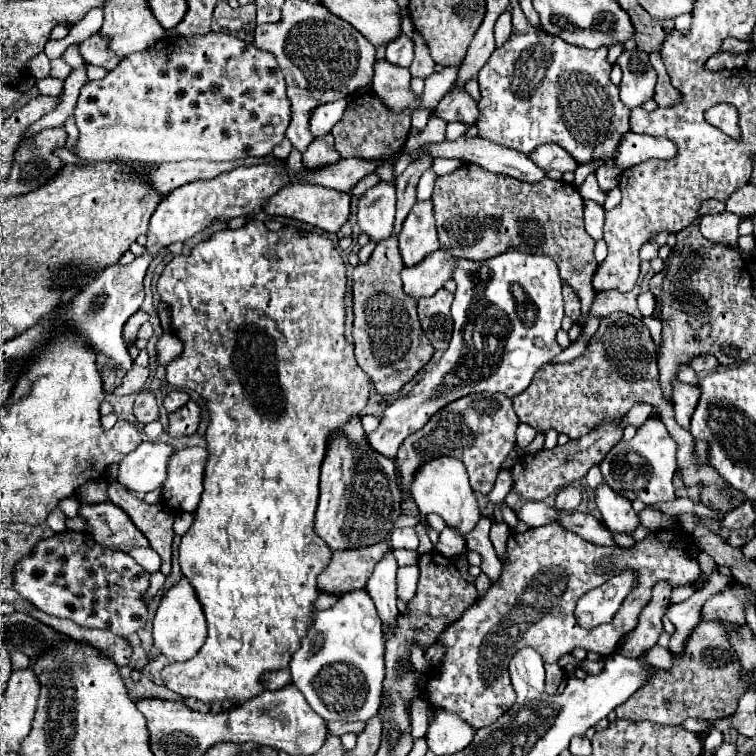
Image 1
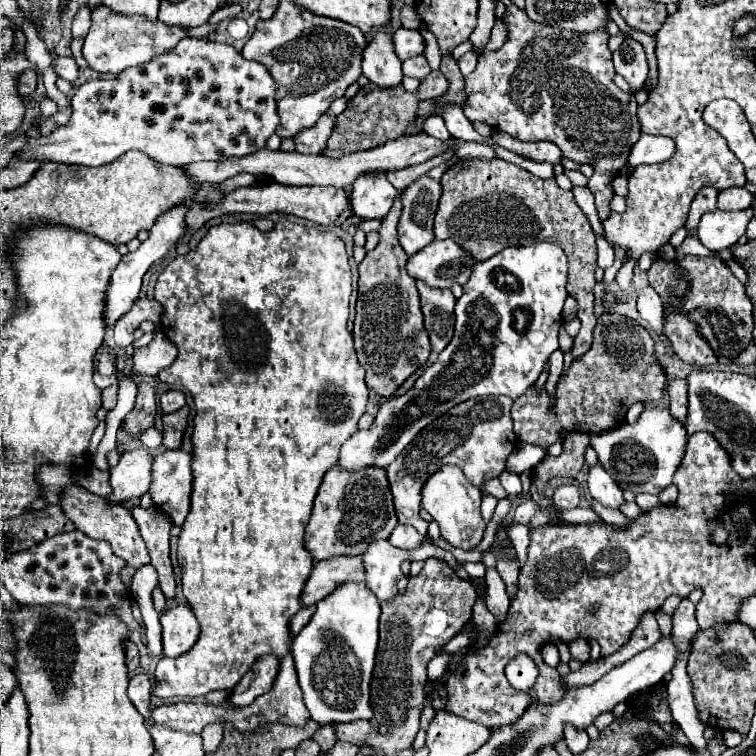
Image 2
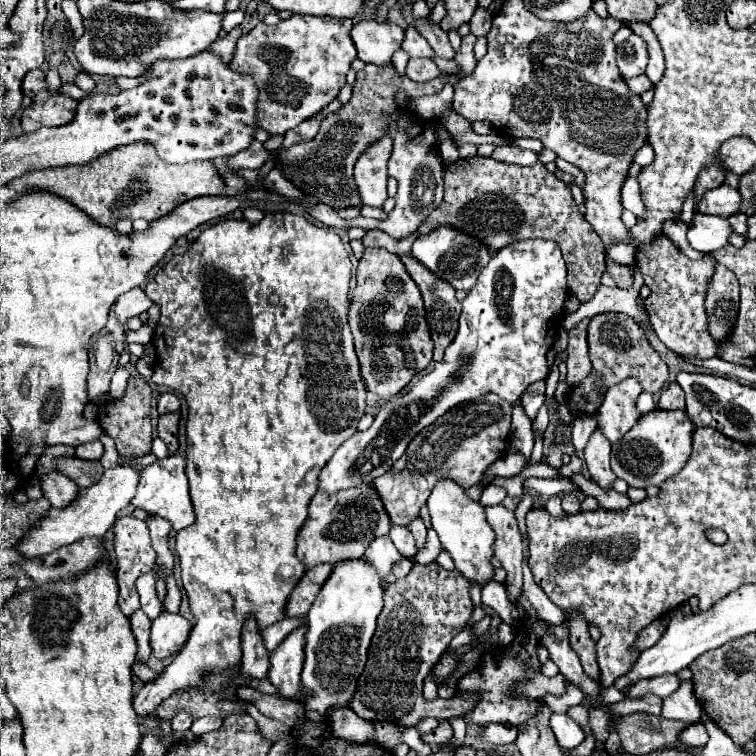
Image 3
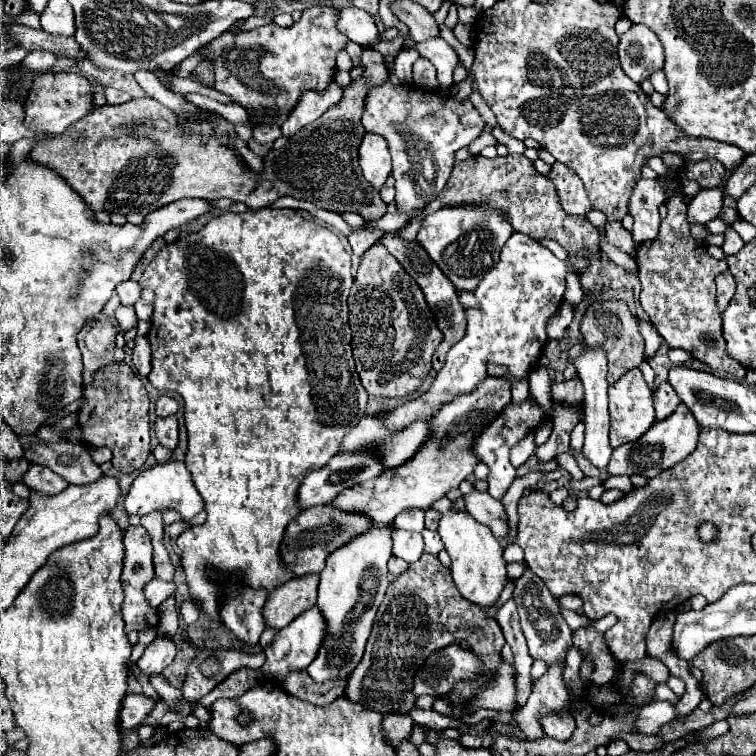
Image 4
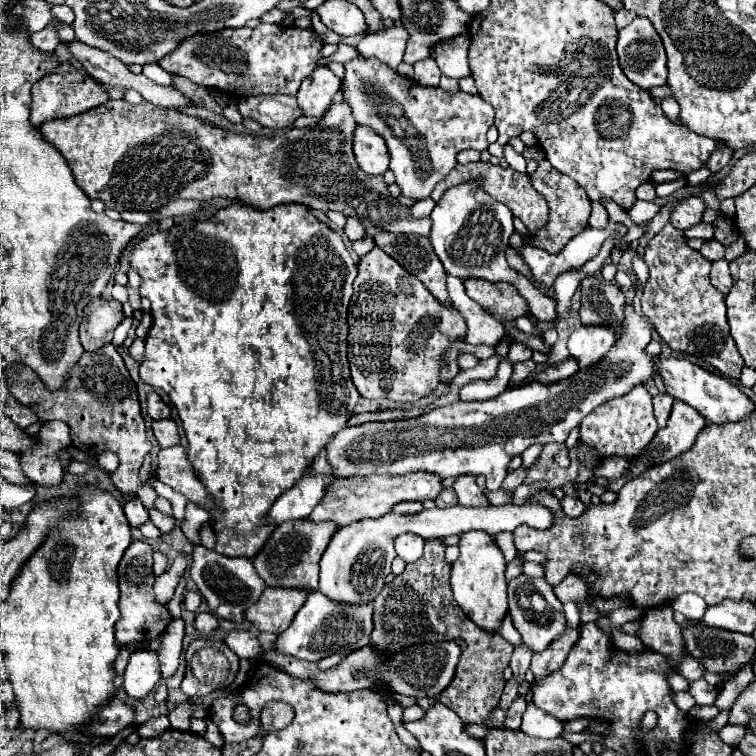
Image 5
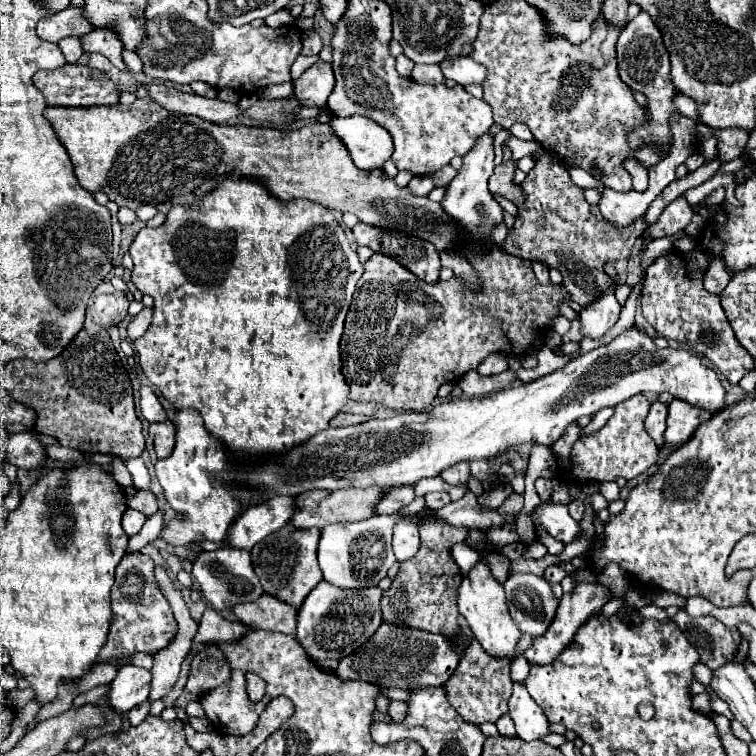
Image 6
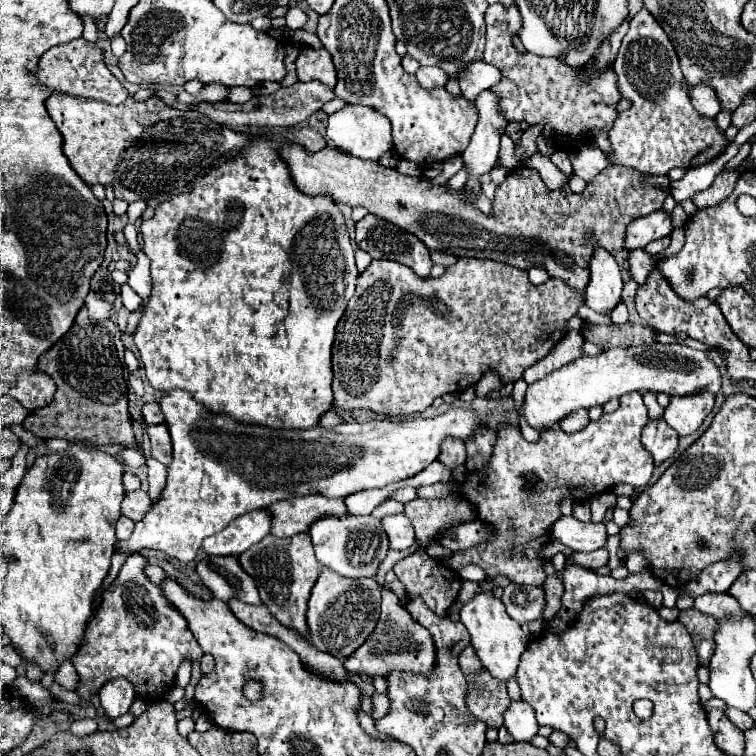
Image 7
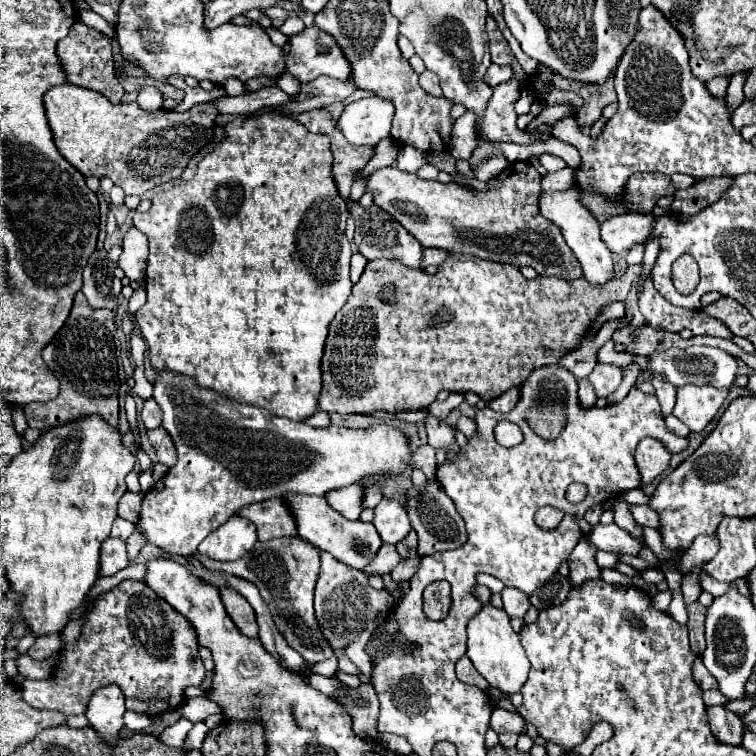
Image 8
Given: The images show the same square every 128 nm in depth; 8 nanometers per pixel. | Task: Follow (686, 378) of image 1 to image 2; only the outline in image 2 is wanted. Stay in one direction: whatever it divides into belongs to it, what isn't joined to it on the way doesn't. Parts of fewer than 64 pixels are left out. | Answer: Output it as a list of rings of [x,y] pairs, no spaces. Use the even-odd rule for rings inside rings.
[[[648,286],[648,288],[644,288],[640,292],[640,296],[638,296],[638,312],[660,334],[660,340],[666,344],[668,352],[674,352],[670,342],[668,342],[668,338],[662,334],[662,300],[656,294],[654,288]]]

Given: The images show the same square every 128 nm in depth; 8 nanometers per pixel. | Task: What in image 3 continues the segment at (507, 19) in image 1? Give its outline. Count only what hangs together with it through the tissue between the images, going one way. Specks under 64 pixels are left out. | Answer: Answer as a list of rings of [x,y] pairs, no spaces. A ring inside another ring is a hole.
[[[468,34],[466,38],[462,38],[460,52],[456,52],[456,60],[462,64],[462,72],[458,76],[440,74],[438,80],[432,80],[426,84],[418,84],[406,76],[400,76],[392,64],[388,64],[388,66],[366,64],[360,72],[356,72],[352,98],[338,112],[332,112],[322,120],[318,134],[310,142],[300,142],[290,148],[282,148],[278,152],[276,168],[298,190],[306,192],[308,196],[314,196],[318,202],[328,204],[334,210],[346,208],[346,206],[362,206],[362,198],[358,194],[350,168],[354,168],[354,162],[368,148],[368,144],[372,144],[374,140],[378,140],[386,134],[386,114],[390,114],[398,108],[394,102],[394,92],[404,90],[410,98],[416,98],[416,96],[440,92],[446,82],[456,84],[466,72],[474,70],[474,64],[476,64],[474,42],[476,42],[474,34]]]

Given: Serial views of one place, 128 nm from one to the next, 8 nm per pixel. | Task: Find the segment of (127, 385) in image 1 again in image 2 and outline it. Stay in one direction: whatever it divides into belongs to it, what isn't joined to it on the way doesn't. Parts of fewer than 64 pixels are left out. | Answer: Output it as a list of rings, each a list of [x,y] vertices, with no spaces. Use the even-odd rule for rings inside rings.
[[[158,332],[148,346],[134,350],[132,354],[132,360],[136,358],[134,370],[146,376],[158,376],[158,372],[162,368],[168,368],[176,360],[176,356],[178,356],[176,346],[162,332]],[[110,386],[102,392],[102,408],[104,410],[112,410],[116,406],[116,392],[118,392],[116,386]]]

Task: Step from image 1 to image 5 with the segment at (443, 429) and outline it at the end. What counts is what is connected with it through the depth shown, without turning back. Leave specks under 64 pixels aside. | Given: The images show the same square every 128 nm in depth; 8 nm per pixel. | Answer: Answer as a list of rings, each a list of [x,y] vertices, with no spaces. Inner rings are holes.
[[[502,338],[502,342],[496,346],[498,354],[500,354],[500,364],[498,364],[498,372],[492,380],[474,380],[470,384],[466,384],[460,390],[460,398],[462,400],[486,400],[486,398],[494,398],[498,394],[502,394],[508,388],[510,376],[512,376],[512,364],[508,362],[508,340]],[[414,472],[410,476],[356,476],[356,478],[344,478],[344,480],[336,480],[334,484],[330,484],[326,488],[326,494],[322,498],[322,502],[318,502],[314,506],[314,510],[310,512],[308,520],[312,522],[322,522],[322,520],[332,520],[338,526],[346,526],[364,518],[378,518],[384,516],[392,510],[394,504],[404,502],[404,500],[434,500],[440,490],[442,490],[442,480],[438,476],[430,476],[424,472]]]

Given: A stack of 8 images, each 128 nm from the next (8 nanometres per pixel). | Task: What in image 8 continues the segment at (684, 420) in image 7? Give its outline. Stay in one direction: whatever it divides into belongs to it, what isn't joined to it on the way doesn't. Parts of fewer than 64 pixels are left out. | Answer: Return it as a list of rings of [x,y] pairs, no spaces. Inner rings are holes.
[[[684,386],[678,388],[674,416],[680,418],[692,432],[702,432],[724,404],[728,390],[710,386]]]

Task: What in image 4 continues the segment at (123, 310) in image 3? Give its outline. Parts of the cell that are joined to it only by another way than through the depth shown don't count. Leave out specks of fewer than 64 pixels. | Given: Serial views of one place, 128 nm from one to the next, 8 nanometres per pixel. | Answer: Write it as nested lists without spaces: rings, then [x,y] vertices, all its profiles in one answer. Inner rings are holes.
[[[134,280],[120,282],[120,286],[116,286],[116,294],[120,296],[120,302],[122,304],[132,306],[140,298],[140,284],[134,282]]]

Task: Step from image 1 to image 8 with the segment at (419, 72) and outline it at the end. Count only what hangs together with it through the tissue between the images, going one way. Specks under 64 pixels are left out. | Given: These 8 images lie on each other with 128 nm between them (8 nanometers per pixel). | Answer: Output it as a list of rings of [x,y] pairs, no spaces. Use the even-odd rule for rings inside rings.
[[[424,70],[420,74],[420,86],[432,96],[442,96],[442,90],[440,90],[440,84],[438,84],[438,76],[434,76],[434,72],[430,72],[430,70]]]

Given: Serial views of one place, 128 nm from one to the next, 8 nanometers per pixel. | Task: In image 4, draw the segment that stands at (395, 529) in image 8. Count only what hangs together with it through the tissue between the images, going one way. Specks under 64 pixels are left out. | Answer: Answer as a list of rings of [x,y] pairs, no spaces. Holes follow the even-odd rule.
[[[394,530],[392,540],[394,540],[394,556],[398,556],[406,562],[420,560],[420,556],[424,552],[422,534],[408,532],[408,530]]]

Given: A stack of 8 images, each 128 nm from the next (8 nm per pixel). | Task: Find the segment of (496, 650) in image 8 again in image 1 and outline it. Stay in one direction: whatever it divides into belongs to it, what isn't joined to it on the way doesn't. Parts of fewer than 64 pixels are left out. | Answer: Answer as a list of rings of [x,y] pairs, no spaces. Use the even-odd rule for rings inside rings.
[[[448,456],[430,460],[420,468],[420,472],[416,472],[412,480],[412,498],[420,512],[438,514],[446,522],[448,528],[454,528],[464,538],[474,530],[474,526],[480,520],[478,500],[474,496],[474,490],[470,488],[466,468],[460,460],[454,460]]]

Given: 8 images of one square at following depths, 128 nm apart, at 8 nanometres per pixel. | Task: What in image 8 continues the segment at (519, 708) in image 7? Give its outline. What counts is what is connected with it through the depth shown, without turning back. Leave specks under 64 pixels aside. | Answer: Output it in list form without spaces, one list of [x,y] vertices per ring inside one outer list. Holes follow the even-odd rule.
[[[496,708],[496,710],[492,712],[492,718],[490,718],[490,728],[492,728],[496,734],[504,734],[504,732],[522,734],[526,726],[524,726],[524,720],[522,720],[520,714],[514,714],[514,712]]]

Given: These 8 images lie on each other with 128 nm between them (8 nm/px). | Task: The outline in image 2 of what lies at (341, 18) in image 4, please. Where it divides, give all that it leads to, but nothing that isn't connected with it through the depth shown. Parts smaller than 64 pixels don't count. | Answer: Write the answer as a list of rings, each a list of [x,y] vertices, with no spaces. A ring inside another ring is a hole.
[[[374,30],[372,38],[368,40],[364,48],[364,58],[362,58],[362,74],[386,88],[386,86],[396,86],[402,82],[402,62],[398,60],[394,52],[394,42],[392,34],[384,30]]]

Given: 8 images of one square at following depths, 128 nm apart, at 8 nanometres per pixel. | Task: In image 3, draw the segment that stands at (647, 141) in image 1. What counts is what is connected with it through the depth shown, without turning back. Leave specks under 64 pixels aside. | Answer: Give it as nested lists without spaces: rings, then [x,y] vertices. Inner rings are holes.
[[[648,144],[642,146],[642,148],[638,150],[636,158],[634,158],[634,162],[640,164],[640,166],[648,166],[648,164],[652,164],[652,160],[654,160],[654,150],[652,150]]]

